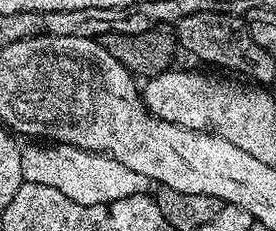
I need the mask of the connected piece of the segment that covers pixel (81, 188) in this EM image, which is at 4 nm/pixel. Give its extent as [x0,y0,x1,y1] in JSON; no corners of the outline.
[21,144,152,205]

